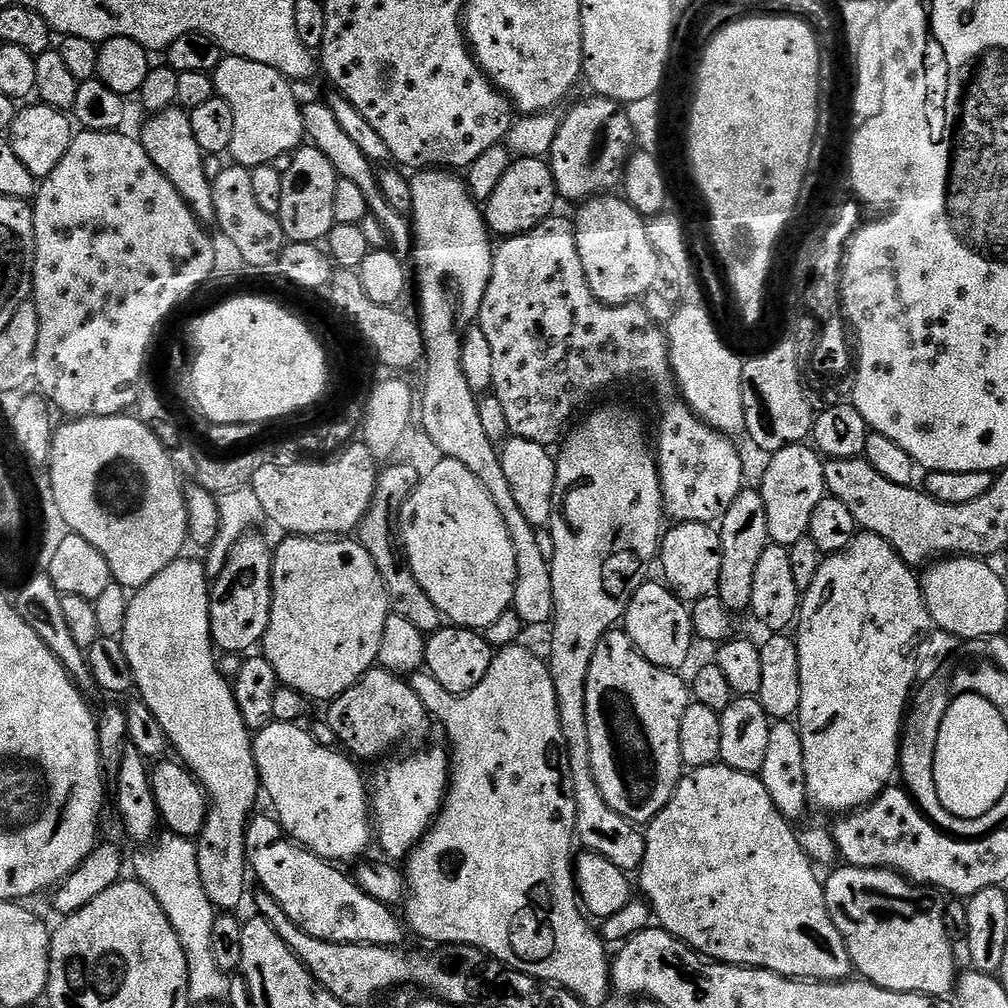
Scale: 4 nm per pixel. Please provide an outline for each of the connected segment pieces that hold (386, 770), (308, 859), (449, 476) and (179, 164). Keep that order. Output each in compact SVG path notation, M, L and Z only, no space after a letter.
M447 747L432 748L429 752L412 752L405 760L392 759L396 758L385 759L379 765L381 768L376 772L376 781L373 784L371 781L370 812L374 817L374 832L378 837L378 844L380 840L380 848L385 852L383 855L389 861L400 862L415 848L416 843L427 834L429 828L432 827L432 821L436 819L440 812L440 807L444 805L444 797L450 779L450 752Z
M256 814L248 821L244 854L248 858L251 875L255 879L256 876L260 879L259 887L262 891L270 894L270 898L274 898L274 902L278 902L278 906L282 906L282 910L286 910L288 917L299 928L306 930L306 934L319 940L339 944L381 944L390 948L405 943L405 925L397 913L397 917L392 913L395 911L389 905L370 898L370 894L363 892L351 875L343 876L336 869L339 867L335 863L320 859L310 849L302 847L289 838L275 815L260 816L260 814Z
M447 458L437 461L429 472L421 475L416 489L402 506L398 540L408 571L414 574L418 586L426 590L430 602L438 606L441 617L457 628L483 630L498 622L498 618L513 607L516 580L514 542L510 542L510 530L506 530L506 522L502 522L502 514L498 514L498 506L494 506L494 498L490 498L486 486L482 486L482 482L478 482L462 462Z
M173 106L161 112L153 112L147 119L144 129L138 132L138 139L146 154L150 154L150 162L154 162L154 166L158 166L158 170L170 178L174 190L178 190L178 194L182 194L185 202L192 207L197 220L215 221L212 182L207 180L203 170L205 155L194 139L194 130L190 130L189 113L179 106Z

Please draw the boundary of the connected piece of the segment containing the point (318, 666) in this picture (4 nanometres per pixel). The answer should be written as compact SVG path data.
M291 534L283 539L272 553L272 609L262 654L274 666L283 687L292 688L309 701L331 702L350 690L377 663L382 630L390 614L388 591L378 574L378 566L374 566L374 558L370 558L359 539Z

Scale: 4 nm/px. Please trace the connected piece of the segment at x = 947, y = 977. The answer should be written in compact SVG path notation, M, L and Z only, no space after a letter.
M839 866L829 874L828 880L823 881L824 897L826 898L826 910L830 914L830 918L834 922L834 926L838 930L838 934L842 934L846 950L852 959L852 967L863 979L868 980L872 984L882 986L886 990L898 990L899 992L917 992L918 994L930 994L931 996L947 997L949 993L955 989L958 979L958 967L956 968L956 956L952 953L954 942L949 938L946 930L946 918L944 910L945 901L942 899L941 893L937 889L927 884L916 884L909 880L907 876L901 872L891 868L854 868L851 866Z

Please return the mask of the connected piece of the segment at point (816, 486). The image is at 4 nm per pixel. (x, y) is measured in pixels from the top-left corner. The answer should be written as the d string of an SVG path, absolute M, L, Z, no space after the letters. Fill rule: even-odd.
M807 443L791 444L767 457L764 477L758 483L758 489L766 506L766 519L771 543L781 544L789 549L798 538L808 535L810 518L818 502L826 495L824 486L825 461L815 447Z

